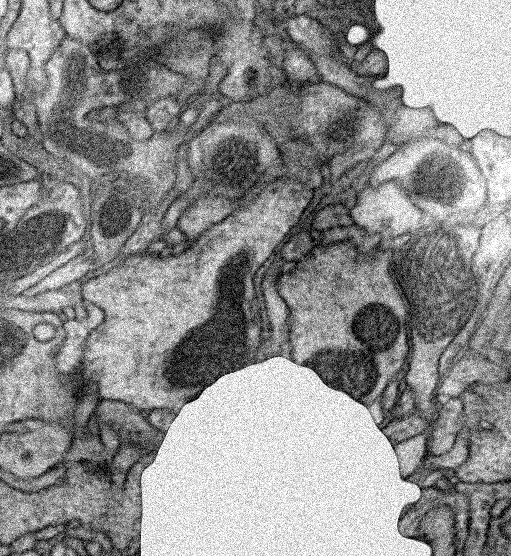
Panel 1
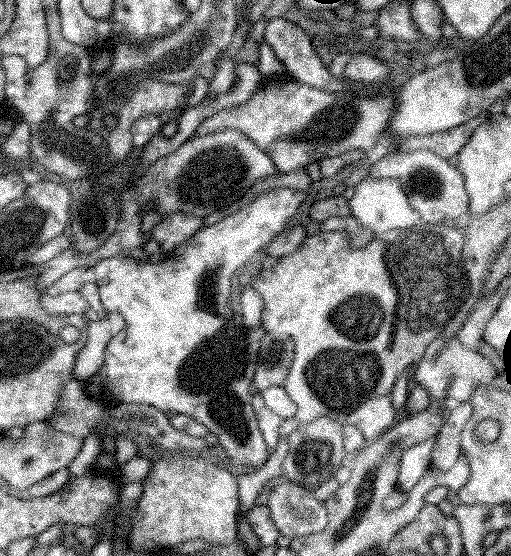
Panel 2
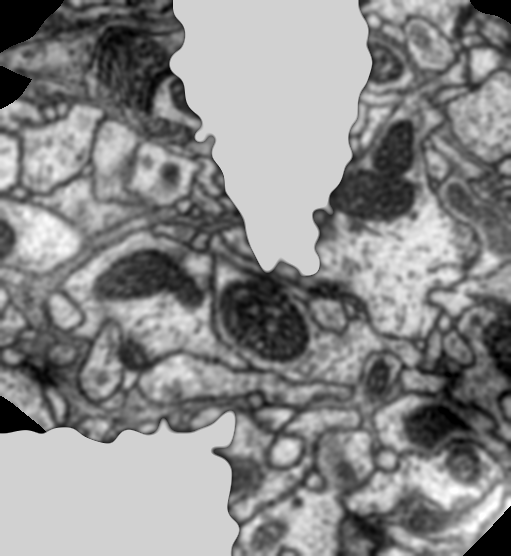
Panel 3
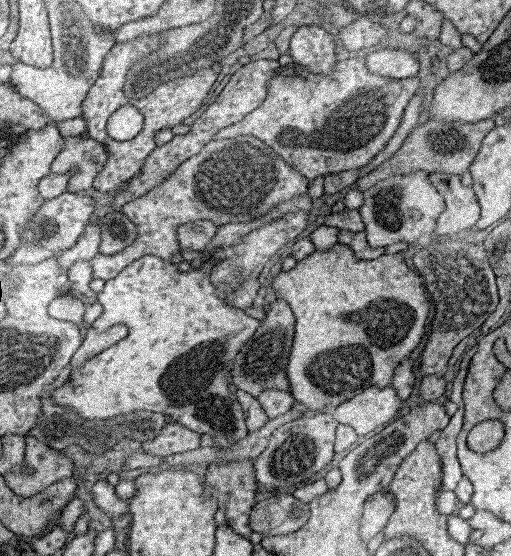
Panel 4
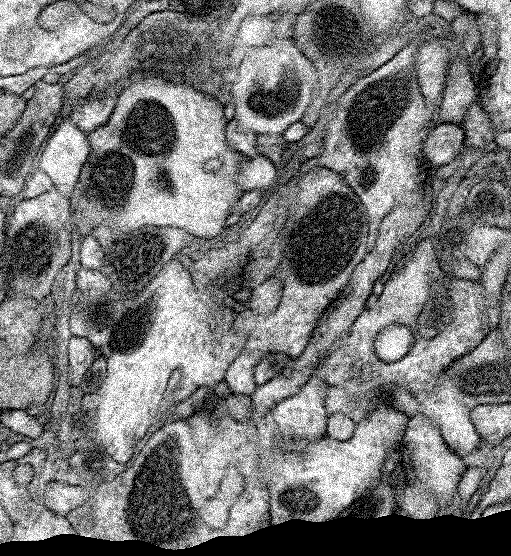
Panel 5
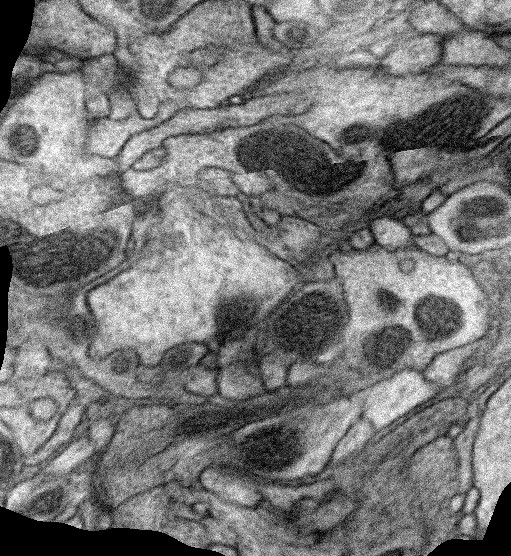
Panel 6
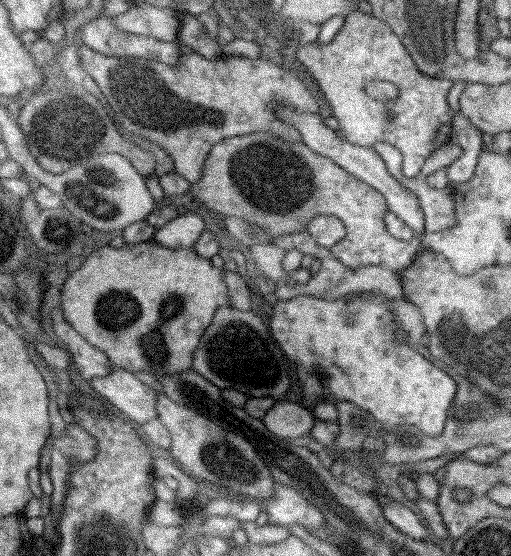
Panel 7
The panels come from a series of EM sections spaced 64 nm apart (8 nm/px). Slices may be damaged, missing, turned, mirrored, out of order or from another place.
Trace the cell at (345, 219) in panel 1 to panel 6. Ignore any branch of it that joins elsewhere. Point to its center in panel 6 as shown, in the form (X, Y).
(417, 223)

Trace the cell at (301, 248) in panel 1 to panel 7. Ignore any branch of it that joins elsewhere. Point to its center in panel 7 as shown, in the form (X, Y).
(205, 246)

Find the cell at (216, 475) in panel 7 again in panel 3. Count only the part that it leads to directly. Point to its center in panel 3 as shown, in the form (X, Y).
(396, 69)

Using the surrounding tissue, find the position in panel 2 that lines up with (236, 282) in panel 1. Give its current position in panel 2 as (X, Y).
(212, 285)

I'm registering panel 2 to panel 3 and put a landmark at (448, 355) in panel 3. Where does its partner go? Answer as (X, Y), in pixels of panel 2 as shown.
(71, 292)

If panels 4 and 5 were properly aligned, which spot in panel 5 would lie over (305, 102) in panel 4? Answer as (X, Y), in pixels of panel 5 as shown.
(394, 157)

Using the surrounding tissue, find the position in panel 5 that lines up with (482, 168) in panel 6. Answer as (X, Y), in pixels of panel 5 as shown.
(334, 91)

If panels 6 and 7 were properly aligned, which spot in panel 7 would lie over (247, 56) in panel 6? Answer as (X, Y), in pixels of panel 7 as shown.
(334, 67)

